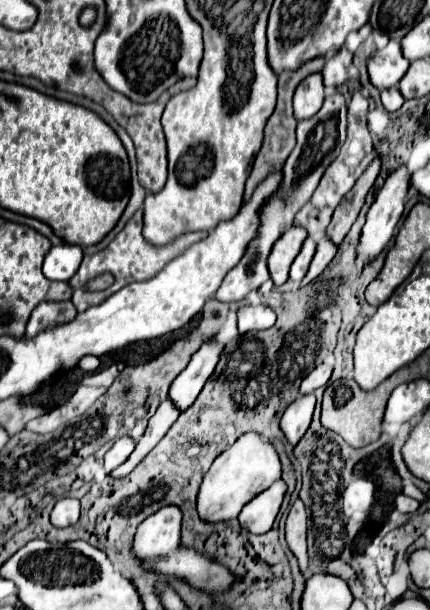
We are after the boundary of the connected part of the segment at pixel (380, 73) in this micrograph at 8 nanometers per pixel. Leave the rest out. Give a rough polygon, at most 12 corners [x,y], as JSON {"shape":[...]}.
{"shape":[[391,40],[367,62],[371,84],[397,86],[409,62]]}

